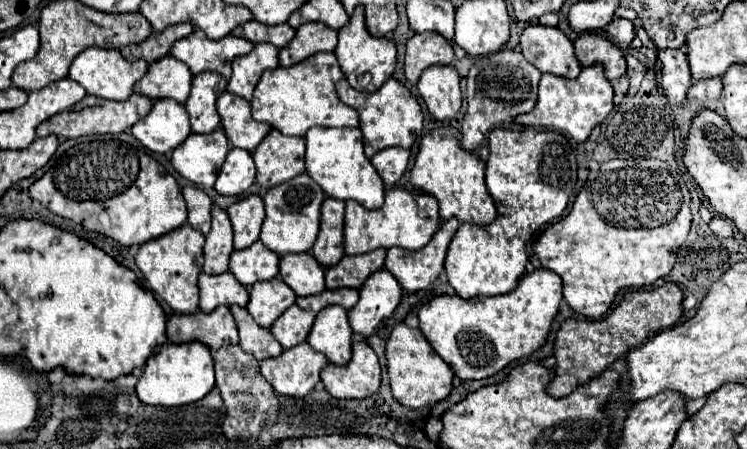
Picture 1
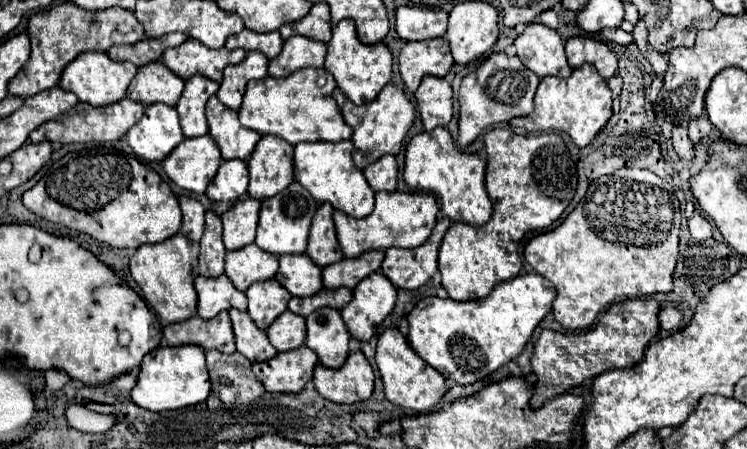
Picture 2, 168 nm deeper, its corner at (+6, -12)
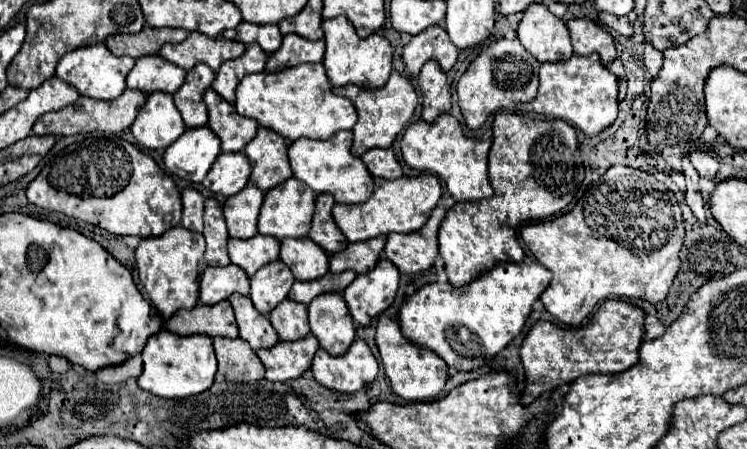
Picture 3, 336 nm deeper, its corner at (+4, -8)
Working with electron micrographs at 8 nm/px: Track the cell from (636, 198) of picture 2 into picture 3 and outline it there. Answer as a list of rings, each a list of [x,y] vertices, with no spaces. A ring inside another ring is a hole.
[[[618,164],[612,166],[594,188],[586,190],[568,214],[528,224],[522,228],[520,236],[536,260],[552,272],[552,280],[542,292],[540,302],[560,322],[580,326],[594,306],[608,298],[638,298],[650,304],[658,304],[666,298],[680,266],[678,252],[684,242],[684,220],[670,188],[648,172]]]

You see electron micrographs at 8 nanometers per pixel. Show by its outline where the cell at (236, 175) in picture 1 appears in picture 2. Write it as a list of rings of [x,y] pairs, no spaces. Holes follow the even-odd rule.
[[[224,160],[216,178],[206,190],[206,196],[214,202],[236,202],[246,194],[248,166],[244,160]]]

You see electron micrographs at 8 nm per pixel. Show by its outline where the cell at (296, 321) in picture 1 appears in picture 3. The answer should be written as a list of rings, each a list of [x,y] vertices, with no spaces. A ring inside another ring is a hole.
[[[284,300],[278,304],[278,308],[274,308],[268,314],[272,326],[276,328],[280,340],[298,340],[304,338],[310,328],[308,328],[308,306],[306,304],[298,304],[294,300]]]

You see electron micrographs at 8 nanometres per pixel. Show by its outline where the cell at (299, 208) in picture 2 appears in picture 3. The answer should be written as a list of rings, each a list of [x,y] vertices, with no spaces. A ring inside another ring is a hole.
[[[294,176],[286,182],[278,184],[278,188],[272,188],[270,192],[264,194],[264,204],[262,204],[260,216],[258,216],[258,232],[274,236],[278,240],[308,236],[312,214],[314,214],[314,198],[316,198],[316,194]]]

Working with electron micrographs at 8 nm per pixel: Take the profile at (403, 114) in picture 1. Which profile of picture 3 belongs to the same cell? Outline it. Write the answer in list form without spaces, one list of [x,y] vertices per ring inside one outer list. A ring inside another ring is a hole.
[[[396,70],[390,74],[390,80],[384,88],[366,90],[366,88],[358,88],[358,86],[350,84],[350,86],[336,88],[336,94],[350,98],[358,110],[358,122],[352,128],[352,132],[354,132],[352,154],[354,156],[362,156],[370,148],[390,148],[390,144],[400,134],[400,130],[410,122],[410,118],[416,110],[416,104],[418,104],[418,94],[416,94],[414,86],[410,84],[410,80],[406,76],[402,76]]]

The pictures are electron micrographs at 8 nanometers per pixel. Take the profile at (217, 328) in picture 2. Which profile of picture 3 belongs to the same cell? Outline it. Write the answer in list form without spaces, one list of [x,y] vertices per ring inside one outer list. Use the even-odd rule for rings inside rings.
[[[228,300],[218,302],[214,306],[194,306],[192,310],[178,310],[168,322],[166,328],[180,336],[190,334],[206,334],[210,338],[214,336],[238,336],[236,318],[232,312],[232,304]]]

